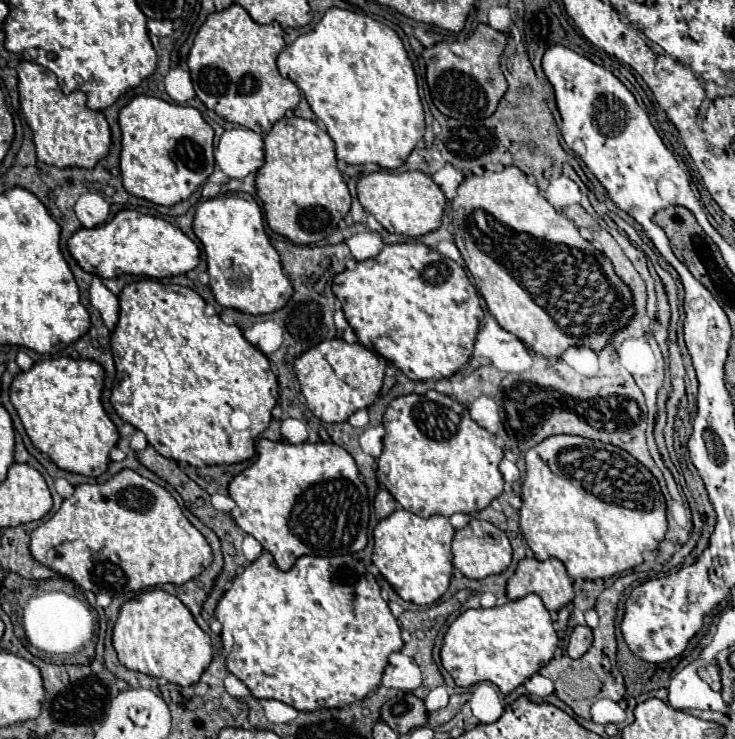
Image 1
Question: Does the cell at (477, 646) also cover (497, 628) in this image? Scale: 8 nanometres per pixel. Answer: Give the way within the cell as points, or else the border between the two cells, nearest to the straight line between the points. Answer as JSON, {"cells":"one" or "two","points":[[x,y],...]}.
{"cells":"one","points":[[487,635]]}

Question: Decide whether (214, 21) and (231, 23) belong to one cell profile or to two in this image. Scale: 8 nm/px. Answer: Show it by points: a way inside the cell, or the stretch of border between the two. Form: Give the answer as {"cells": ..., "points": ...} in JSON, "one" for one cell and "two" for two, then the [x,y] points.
{"cells":"one","points":[[226,19]]}

